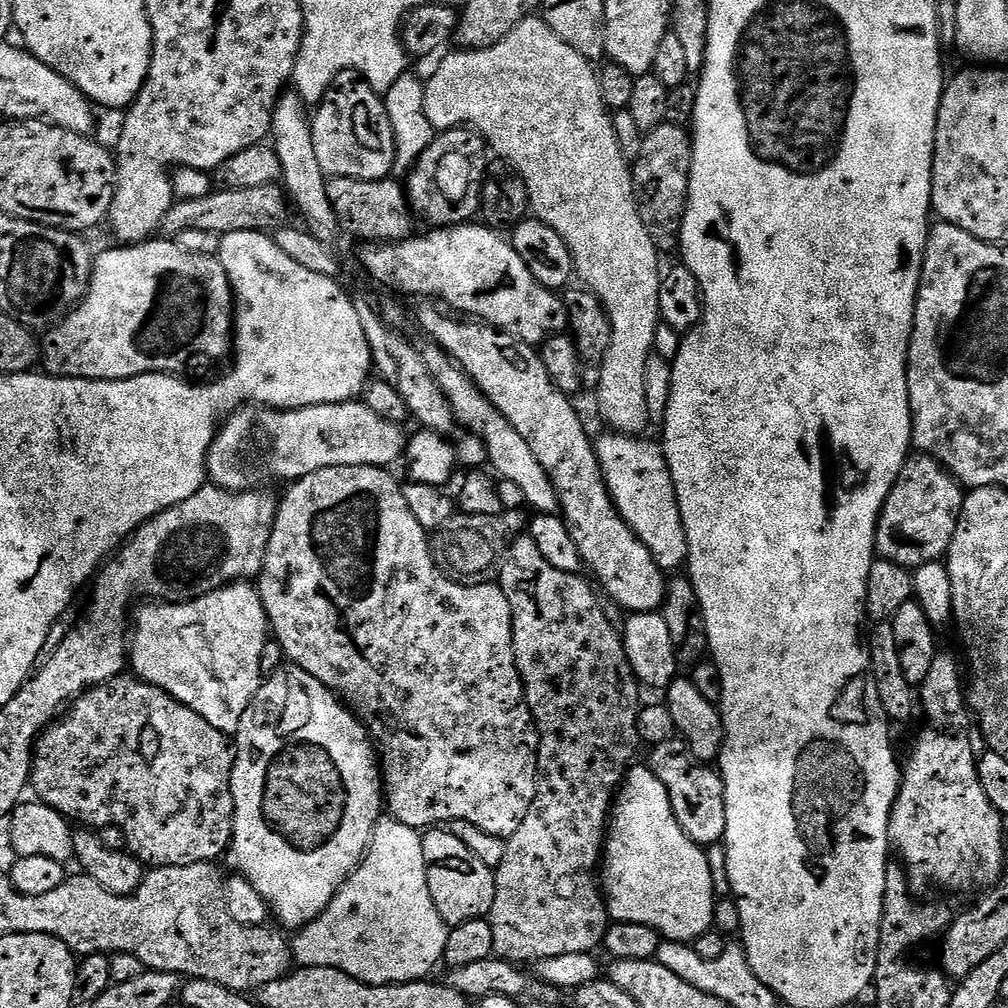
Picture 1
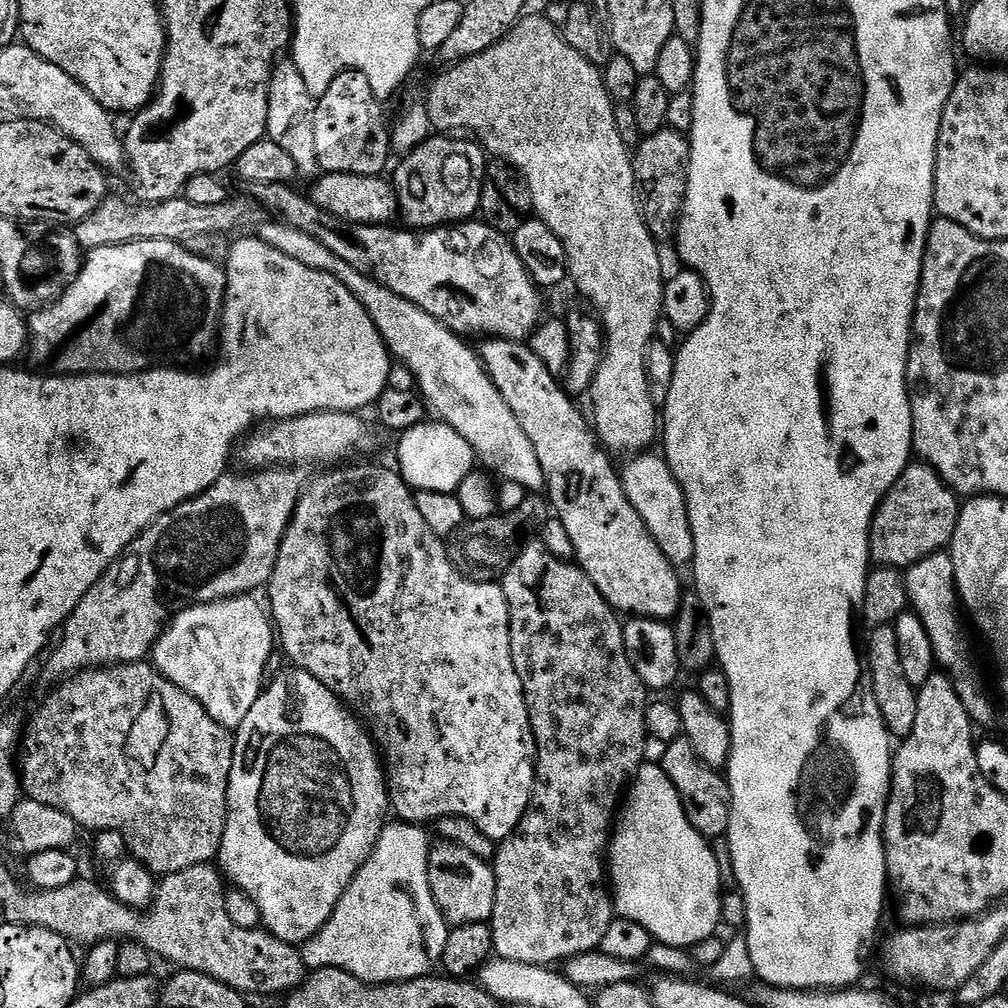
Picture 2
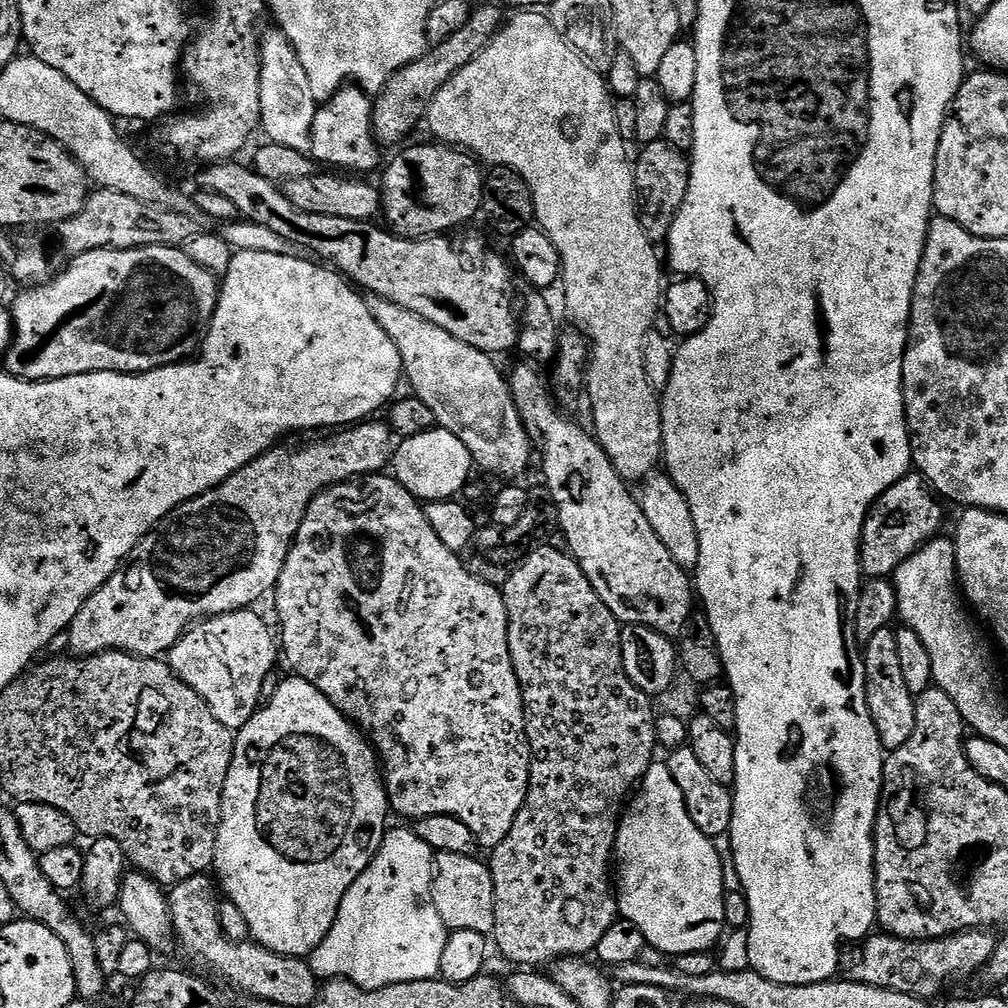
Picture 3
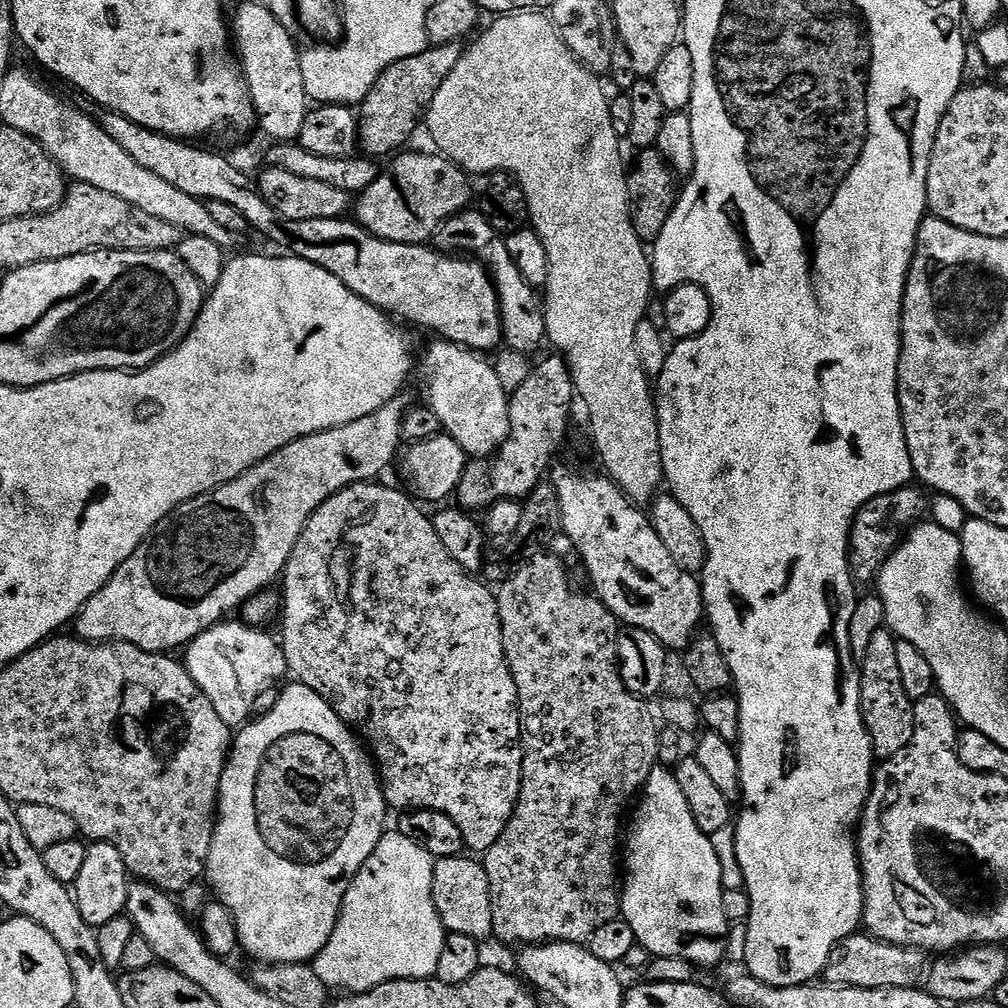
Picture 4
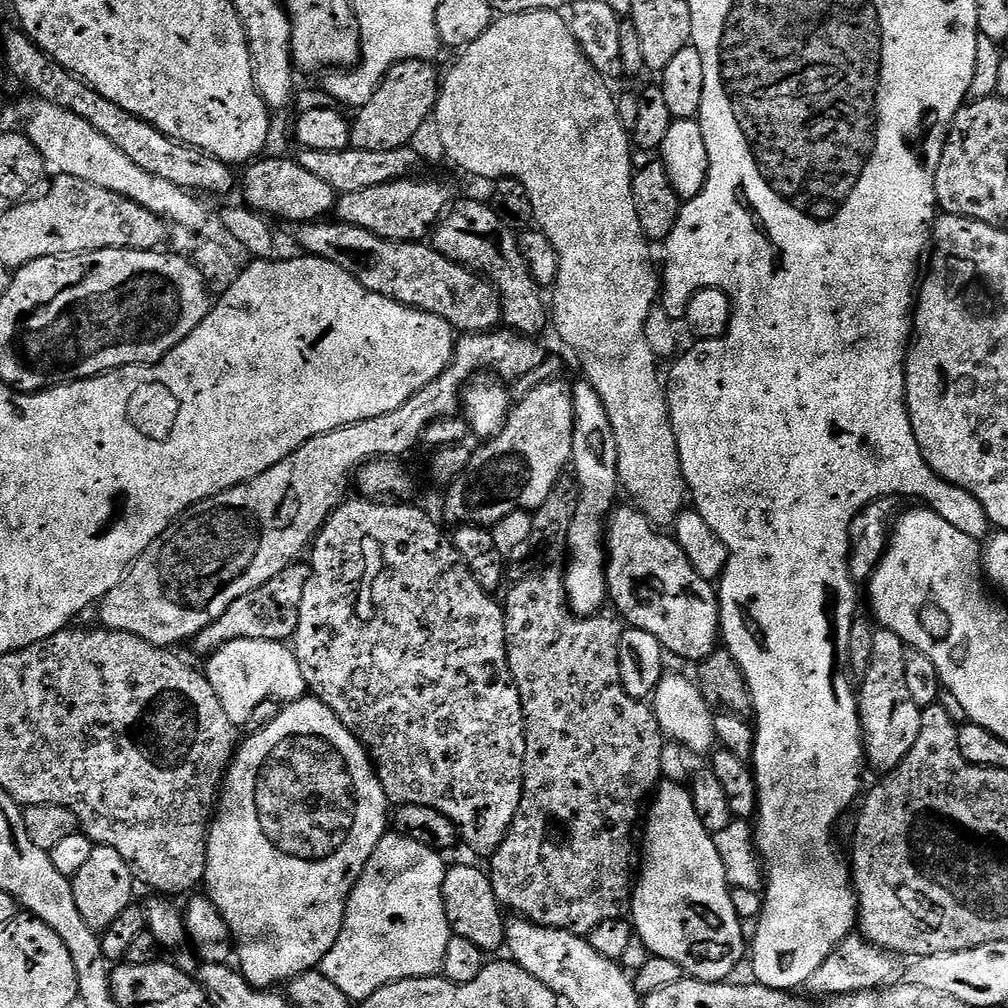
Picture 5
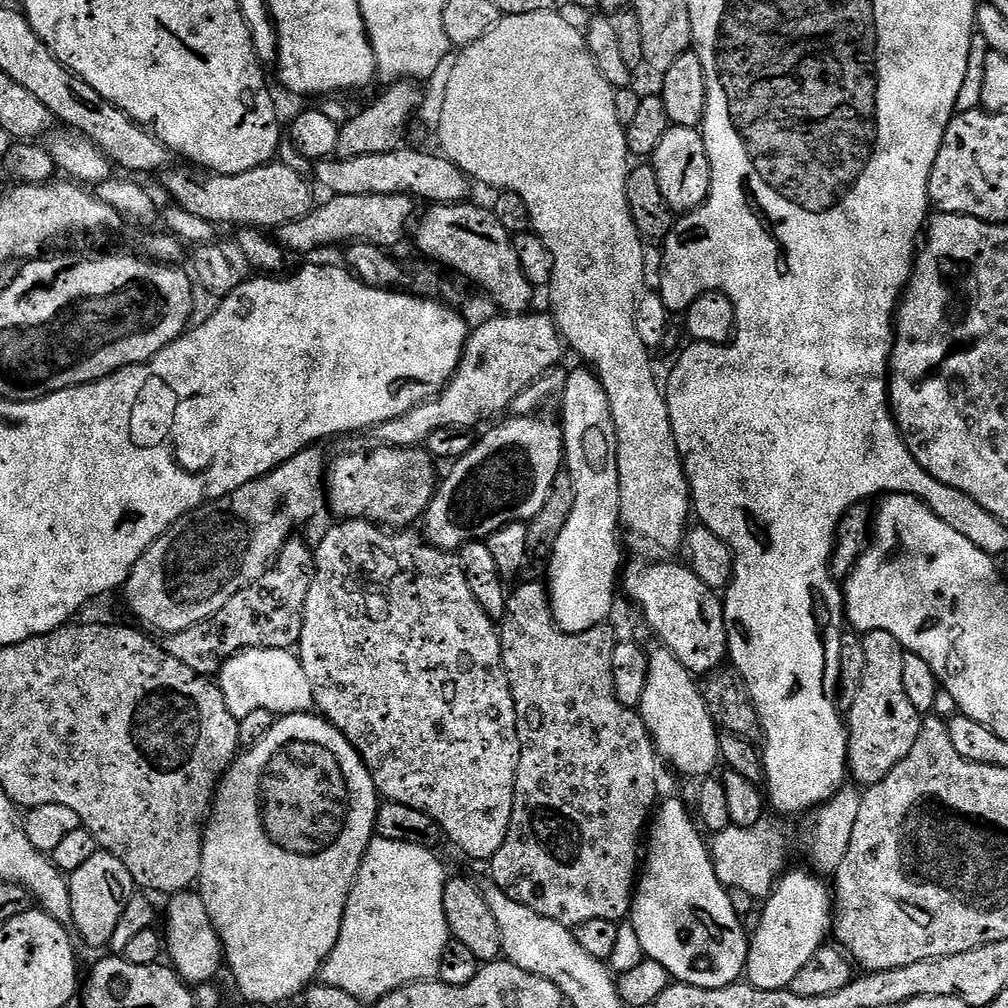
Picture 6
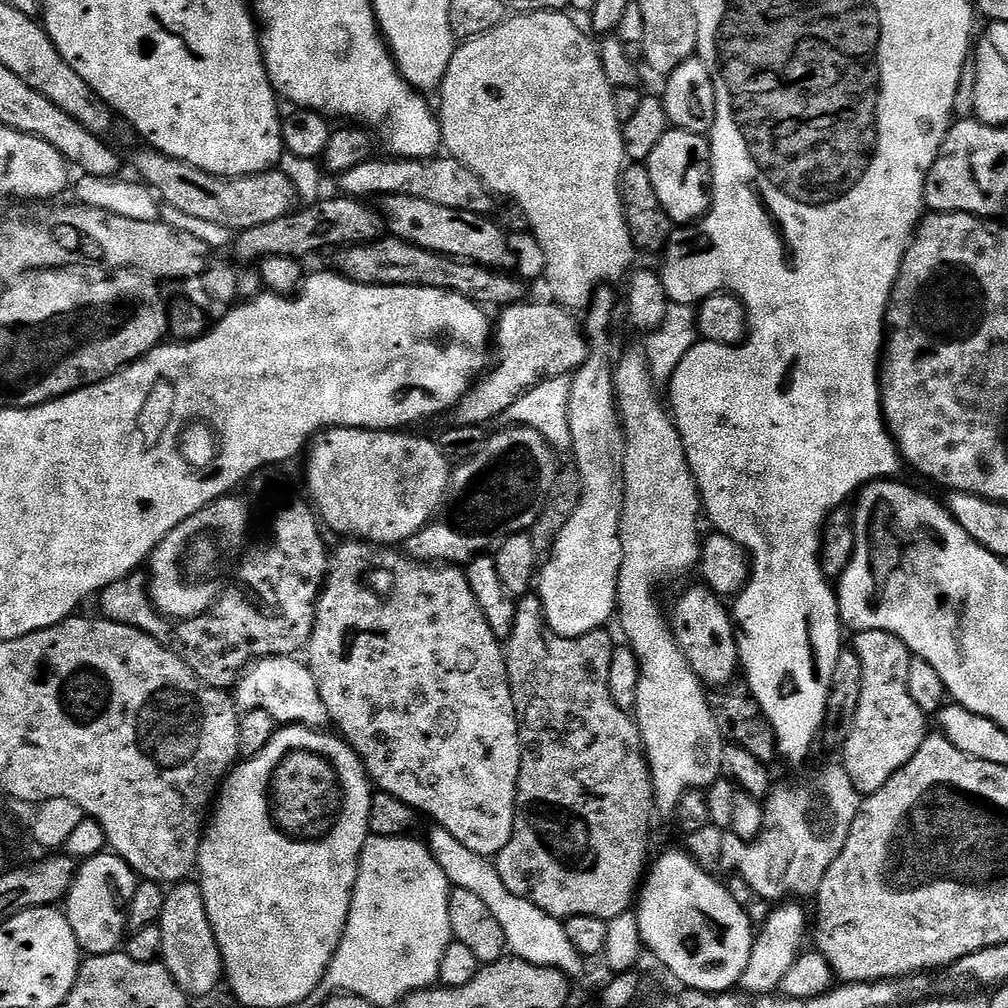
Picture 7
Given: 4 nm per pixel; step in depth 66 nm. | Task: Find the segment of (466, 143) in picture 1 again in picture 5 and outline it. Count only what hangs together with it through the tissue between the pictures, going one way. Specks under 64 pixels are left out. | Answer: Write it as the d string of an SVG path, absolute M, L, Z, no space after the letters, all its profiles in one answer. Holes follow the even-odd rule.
M416 179L395 180L382 186L370 186L370 190L354 190L354 194L343 194L336 202L335 219L383 240L394 240L397 244L423 241L448 211L454 195L451 186L440 180Z

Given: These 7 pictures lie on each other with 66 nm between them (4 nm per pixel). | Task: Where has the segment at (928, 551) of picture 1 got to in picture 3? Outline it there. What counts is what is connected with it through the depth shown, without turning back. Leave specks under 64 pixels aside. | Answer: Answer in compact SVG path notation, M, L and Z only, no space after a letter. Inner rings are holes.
M909 474L890 486L877 498L860 535L860 570L868 578L888 578L906 558L920 551L924 545L941 535L944 508L941 497L931 484L919 474Z

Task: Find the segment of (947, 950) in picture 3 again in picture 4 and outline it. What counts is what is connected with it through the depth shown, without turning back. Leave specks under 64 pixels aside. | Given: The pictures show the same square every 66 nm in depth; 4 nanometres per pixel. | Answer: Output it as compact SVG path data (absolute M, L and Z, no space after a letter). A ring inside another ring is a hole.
M857 934L847 936L830 954L828 965L822 973L829 984L840 984L843 988L920 988L930 971L929 953L923 948L903 948L897 944L887 944L875 936Z

